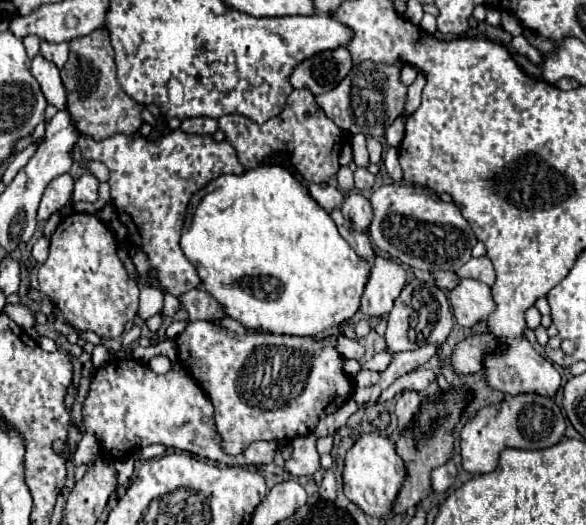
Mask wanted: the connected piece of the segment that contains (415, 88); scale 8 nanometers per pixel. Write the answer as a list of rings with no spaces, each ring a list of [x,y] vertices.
[[[419,72],[419,74],[417,74],[417,80],[409,86],[405,112],[413,114],[413,112],[419,108],[419,104],[421,104],[421,90],[423,90],[423,86],[425,86],[425,74],[423,74],[423,72]]]

